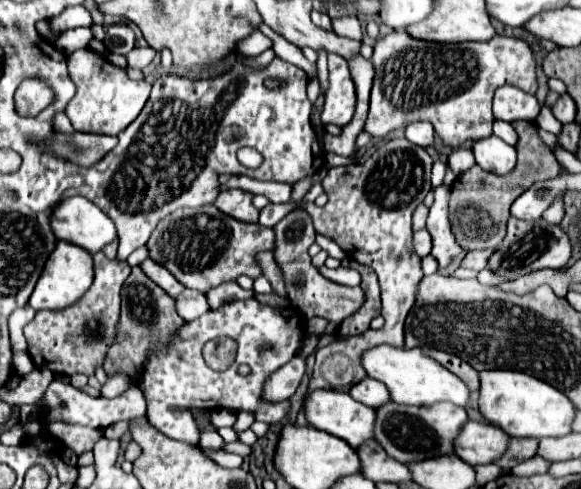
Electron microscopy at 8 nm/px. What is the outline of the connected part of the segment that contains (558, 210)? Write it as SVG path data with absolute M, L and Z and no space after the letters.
M556 201L556 203L554 203L548 211L544 211L544 215L542 215L544 221L554 223L554 225L558 225L558 223L562 221L562 217L564 217L564 203L562 203L562 201Z

